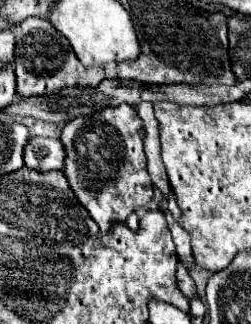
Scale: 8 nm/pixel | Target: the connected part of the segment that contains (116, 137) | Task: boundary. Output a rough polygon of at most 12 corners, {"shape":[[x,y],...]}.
{"shape":[[124,103],[64,125],[64,173],[100,231],[150,203]]}

